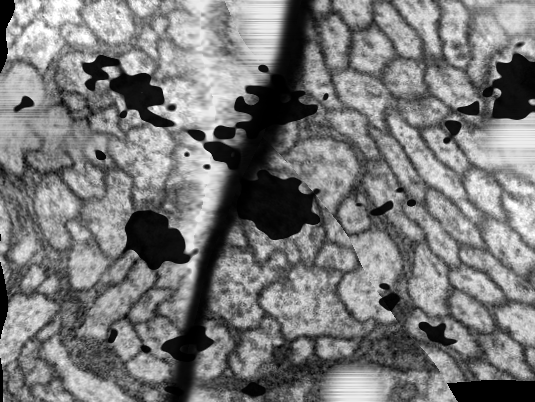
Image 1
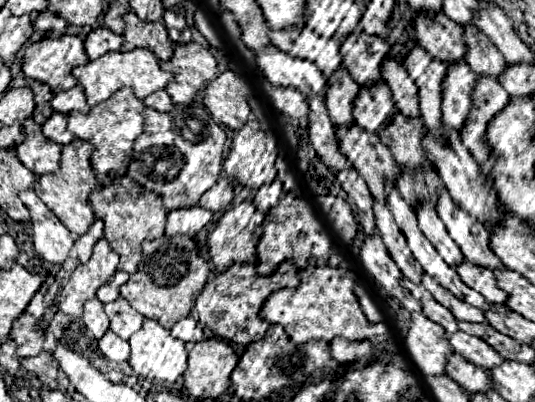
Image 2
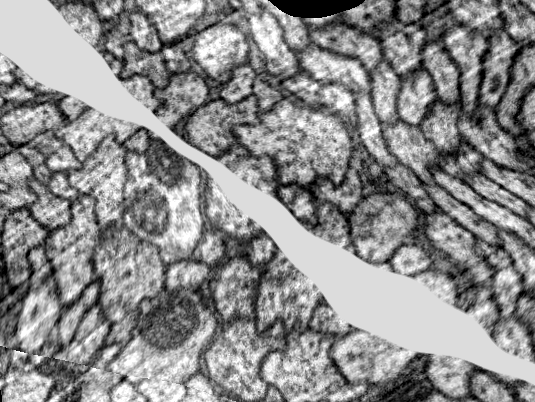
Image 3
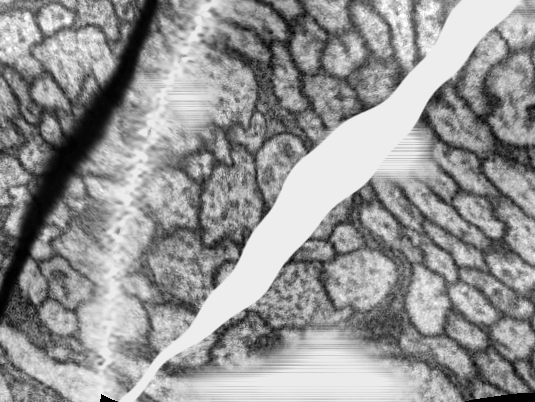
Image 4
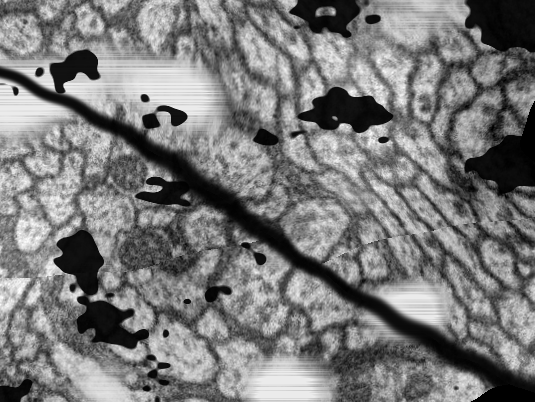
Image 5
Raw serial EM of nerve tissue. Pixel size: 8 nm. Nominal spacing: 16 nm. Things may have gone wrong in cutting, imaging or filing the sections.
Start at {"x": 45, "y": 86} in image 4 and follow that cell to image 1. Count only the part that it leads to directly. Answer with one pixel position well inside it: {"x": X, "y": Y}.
{"x": 106, "y": 122}

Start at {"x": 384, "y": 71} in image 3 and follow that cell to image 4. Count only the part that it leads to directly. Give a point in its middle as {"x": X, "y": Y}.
{"x": 310, "y": 39}

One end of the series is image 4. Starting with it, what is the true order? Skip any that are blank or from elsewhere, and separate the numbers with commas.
4, 2, 3, 5, 1

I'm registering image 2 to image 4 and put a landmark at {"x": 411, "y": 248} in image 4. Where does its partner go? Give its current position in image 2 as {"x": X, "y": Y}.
{"x": 411, "y": 300}

